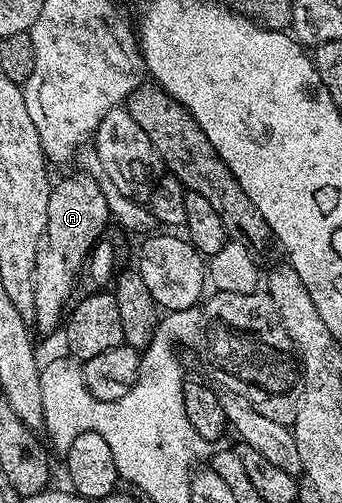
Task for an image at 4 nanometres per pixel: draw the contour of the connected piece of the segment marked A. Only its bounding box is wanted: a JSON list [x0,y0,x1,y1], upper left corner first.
[34,170,109,332]

